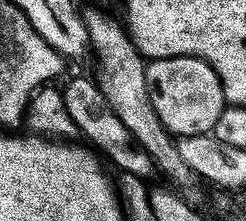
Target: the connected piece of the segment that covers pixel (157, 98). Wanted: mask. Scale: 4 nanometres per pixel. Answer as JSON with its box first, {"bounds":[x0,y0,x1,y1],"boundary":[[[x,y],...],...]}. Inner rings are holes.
{"bounds":[144,56,226,139],"boundary":[[[194,56],[152,58],[145,65],[144,71],[150,104],[154,112],[158,112],[160,123],[169,134],[177,139],[211,134],[226,103],[218,72],[214,72],[206,60],[198,60]]]}

